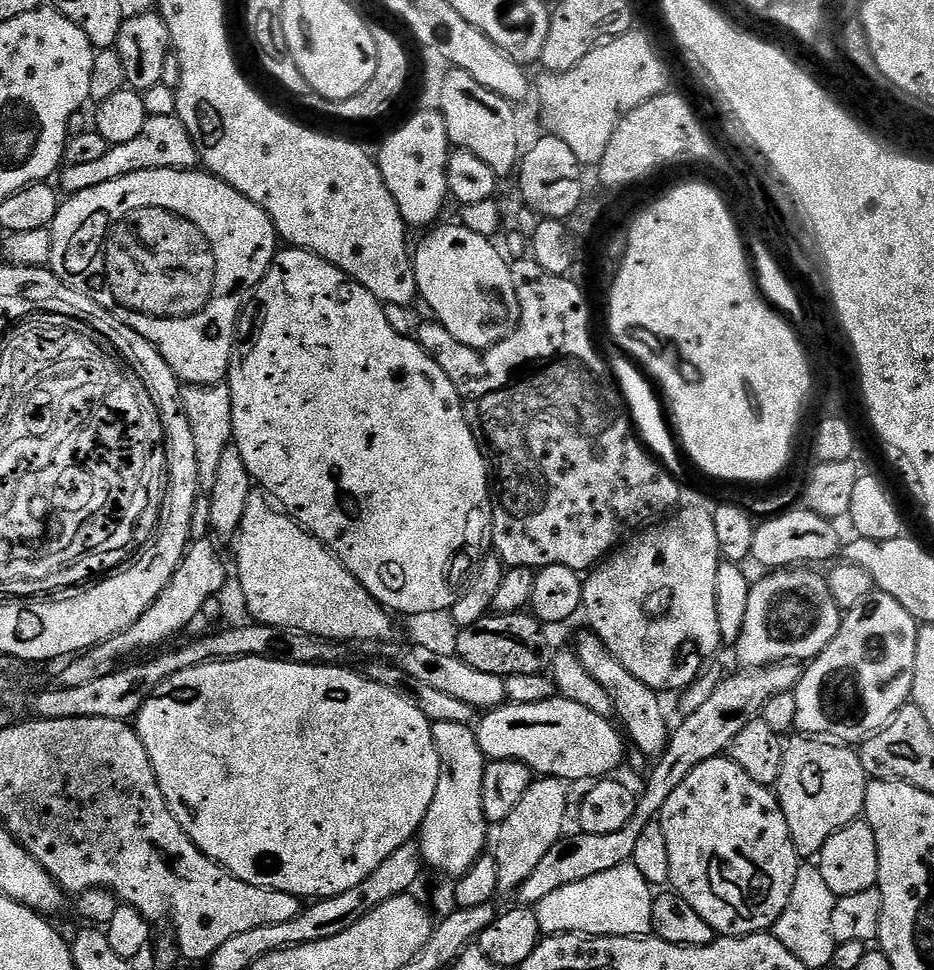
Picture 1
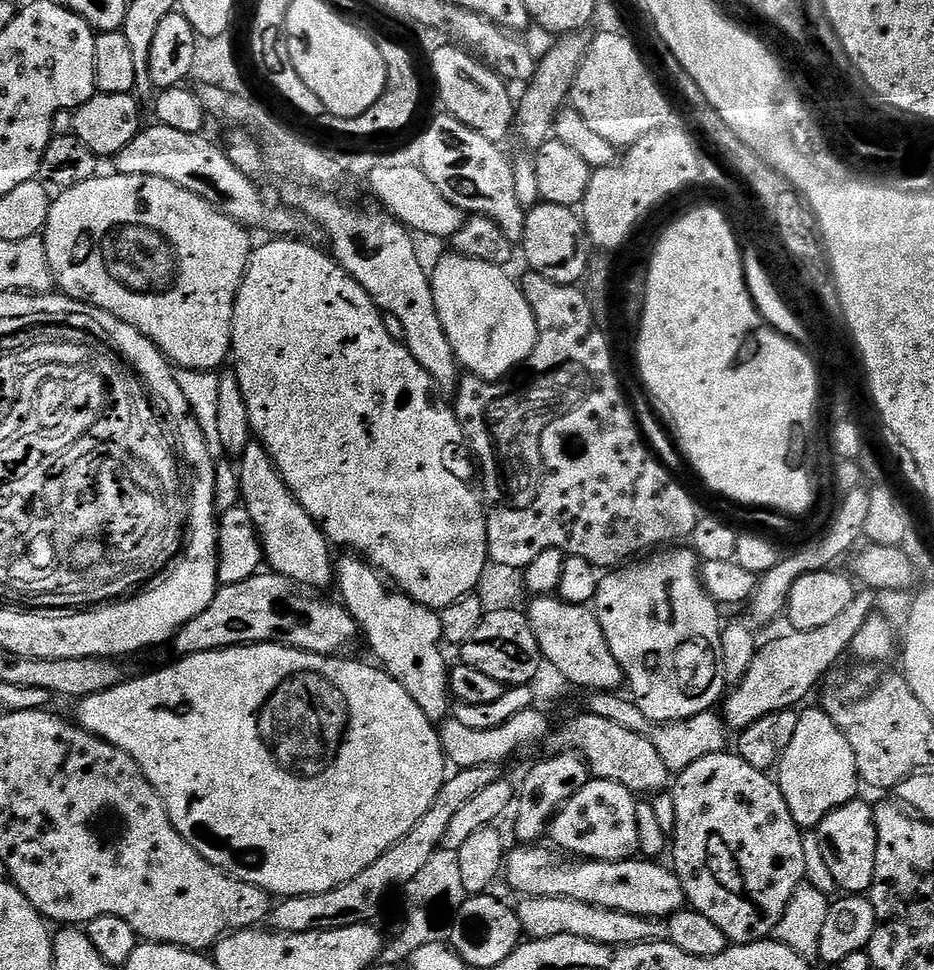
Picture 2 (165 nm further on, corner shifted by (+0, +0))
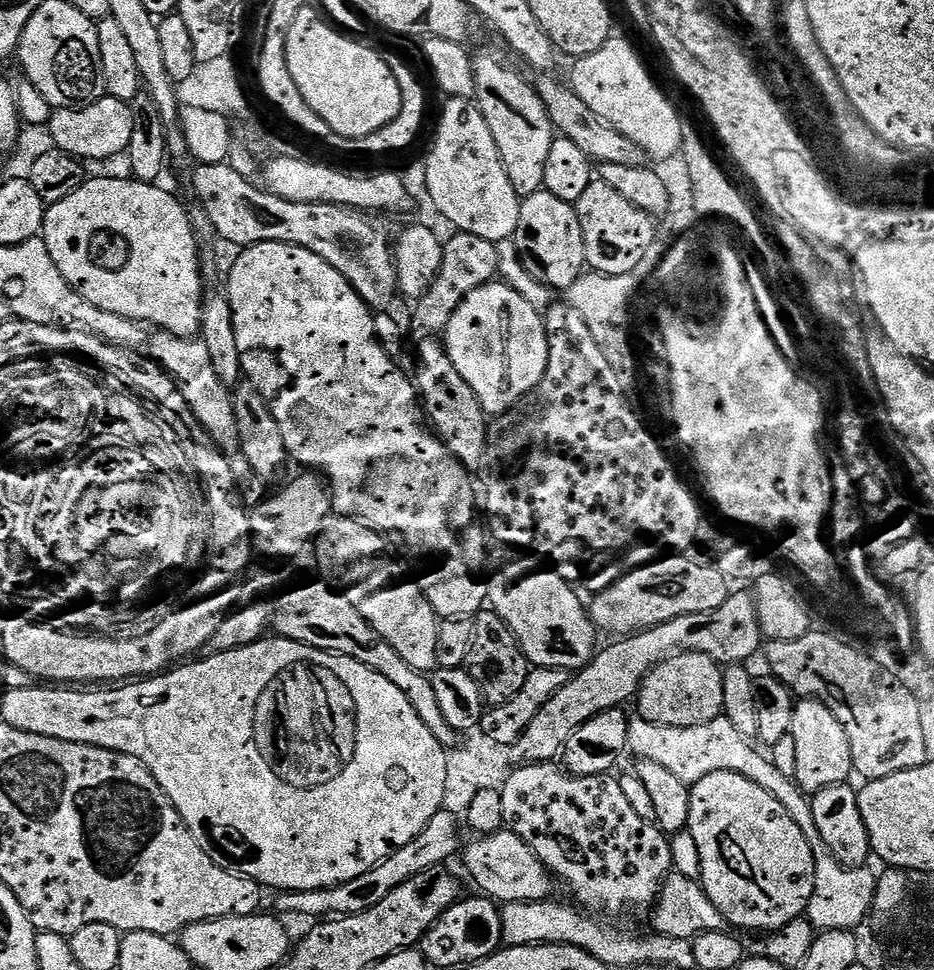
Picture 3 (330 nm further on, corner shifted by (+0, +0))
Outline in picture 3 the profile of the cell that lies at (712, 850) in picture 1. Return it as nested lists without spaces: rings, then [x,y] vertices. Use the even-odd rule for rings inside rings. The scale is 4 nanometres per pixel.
[[[737,772],[706,774],[706,778],[691,785],[690,818],[686,830],[694,836],[698,846],[701,858],[699,882],[706,890],[706,898],[722,910],[722,918],[726,918],[733,929],[771,934],[807,913],[816,881],[814,854],[810,842],[806,842],[806,834],[798,830],[798,822],[786,814],[786,806],[782,806],[770,790],[762,790],[758,782],[750,782],[750,778]]]

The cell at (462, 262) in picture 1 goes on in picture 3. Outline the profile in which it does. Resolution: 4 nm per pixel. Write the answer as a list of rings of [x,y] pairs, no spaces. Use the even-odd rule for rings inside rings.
[[[493,282],[466,294],[458,310],[454,310],[454,318],[450,318],[448,328],[442,333],[442,343],[458,374],[462,374],[470,390],[478,394],[478,402],[485,412],[497,417],[517,407],[536,384],[542,382],[548,369],[549,335],[541,309],[530,306],[530,302],[526,302],[526,298],[522,298],[522,294],[515,292],[508,284]]]

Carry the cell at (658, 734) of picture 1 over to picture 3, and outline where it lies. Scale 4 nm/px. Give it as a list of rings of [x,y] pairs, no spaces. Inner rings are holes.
[[[524,559],[528,560],[512,560],[509,564],[502,565],[493,576],[491,573],[487,577],[487,603],[490,605],[491,611],[496,612],[498,618],[502,618],[502,622],[506,622],[506,626],[510,626],[514,638],[518,638],[518,642],[526,654],[529,665],[538,668],[560,668],[569,674],[585,668],[598,651],[598,643],[596,644],[598,629],[592,622],[585,601],[583,604],[576,597],[577,589],[562,578],[558,578],[558,574],[551,567],[539,568],[532,561],[535,559]]]

